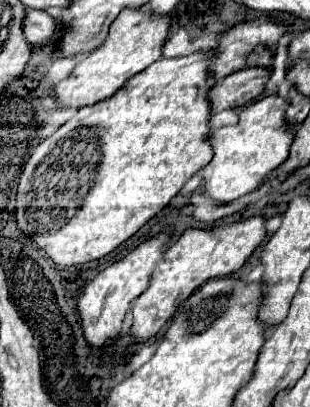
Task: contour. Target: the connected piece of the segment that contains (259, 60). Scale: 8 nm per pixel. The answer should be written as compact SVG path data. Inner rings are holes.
M259 47L259 49L255 49L255 53L249 57L247 65L249 65L249 67L271 67L271 65L273 65L273 55L271 55L267 49Z

